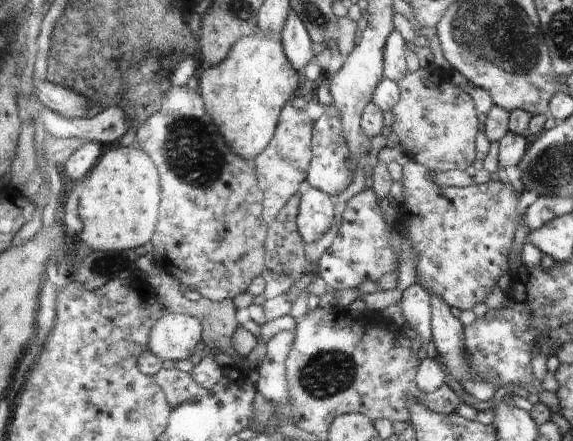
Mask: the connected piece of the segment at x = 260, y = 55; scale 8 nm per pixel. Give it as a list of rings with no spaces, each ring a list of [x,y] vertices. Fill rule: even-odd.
[[[260,29],[242,37],[222,65],[198,69],[198,87],[206,101],[206,109],[222,129],[222,135],[230,141],[232,149],[248,161],[254,161],[274,141],[282,109],[296,95],[300,79],[302,73],[290,63],[284,43]]]

